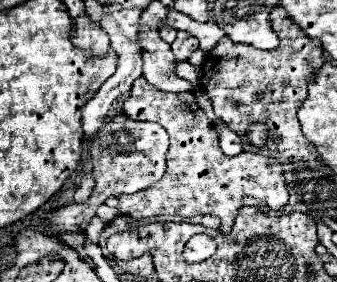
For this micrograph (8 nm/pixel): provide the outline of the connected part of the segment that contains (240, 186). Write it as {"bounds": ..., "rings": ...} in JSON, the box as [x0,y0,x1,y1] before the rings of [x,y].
{"bounds":[119,77,289,235],"rings":[[[139,77],[133,83],[129,99],[123,103],[123,113],[129,115],[135,121],[155,121],[155,123],[159,123],[161,127],[167,129],[171,145],[169,145],[169,151],[167,151],[167,171],[165,171],[163,179],[157,185],[149,187],[147,191],[139,191],[139,193],[133,193],[133,195],[119,197],[121,215],[129,215],[133,219],[147,219],[147,217],[161,217],[161,215],[191,217],[191,215],[209,213],[209,215],[215,215],[215,217],[221,219],[221,233],[227,235],[231,231],[233,221],[235,221],[237,209],[241,207],[241,203],[239,203],[241,197],[245,197],[245,195],[255,197],[255,199],[263,201],[267,205],[267,209],[273,209],[273,211],[279,211],[287,203],[289,193],[287,193],[287,187],[285,187],[283,169],[277,163],[277,159],[265,157],[261,153],[245,153],[245,151],[235,155],[235,157],[225,155],[221,151],[219,143],[217,143],[217,133],[213,131],[211,121],[201,111],[195,95],[191,91],[185,91],[185,93],[157,91],[155,87],[151,87],[147,83],[145,77]]]}

